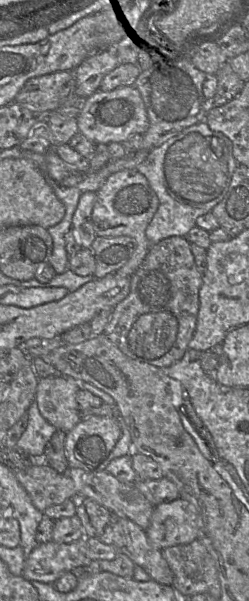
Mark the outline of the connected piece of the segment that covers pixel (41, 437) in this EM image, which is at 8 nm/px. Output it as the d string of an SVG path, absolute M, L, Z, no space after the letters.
M35 400L29 407L27 416L28 425L18 440L16 449L27 455L32 463L36 463L43 458L46 444L57 428L41 415Z

